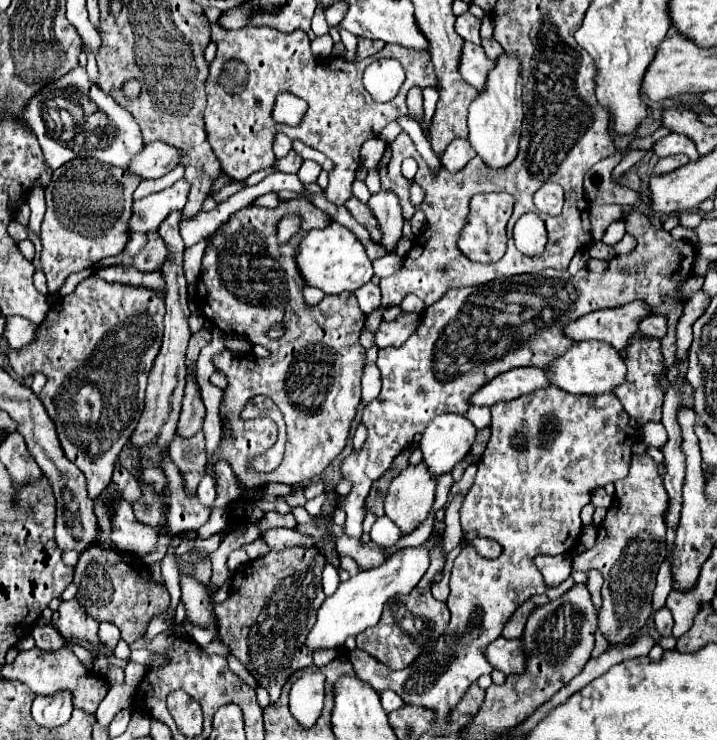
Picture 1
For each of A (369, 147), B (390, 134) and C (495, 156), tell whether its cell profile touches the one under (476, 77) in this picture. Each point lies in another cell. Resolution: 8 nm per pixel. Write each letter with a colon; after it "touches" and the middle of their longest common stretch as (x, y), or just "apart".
A: apart
B: apart
C: touches (487, 75)

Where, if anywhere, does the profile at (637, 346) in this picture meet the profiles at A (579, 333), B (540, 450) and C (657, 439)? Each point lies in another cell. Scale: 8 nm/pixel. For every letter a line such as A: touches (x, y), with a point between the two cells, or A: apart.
A: touches (630, 340)
B: touches (625, 411)
C: touches (649, 421)

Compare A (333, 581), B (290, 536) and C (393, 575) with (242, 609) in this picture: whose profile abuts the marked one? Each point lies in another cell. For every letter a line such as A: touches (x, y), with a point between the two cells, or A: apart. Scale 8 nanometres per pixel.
A: touches (321, 580)
B: touches (294, 546)
C: touches (311, 627)

